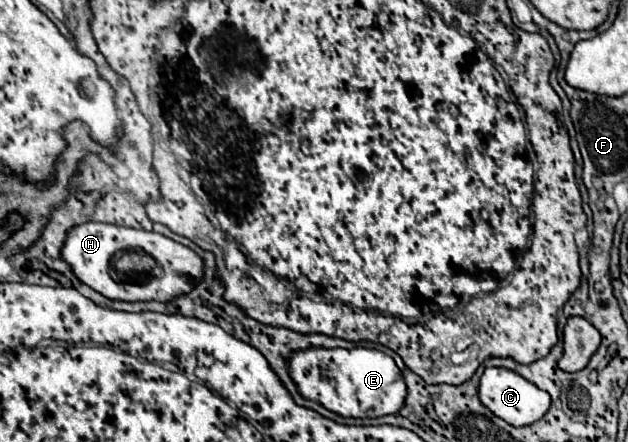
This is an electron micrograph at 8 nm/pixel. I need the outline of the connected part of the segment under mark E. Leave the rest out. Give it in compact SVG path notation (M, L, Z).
M307 348L289 356L289 376L301 396L315 400L327 410L351 418L377 418L395 414L405 402L405 380L395 360L369 348Z

